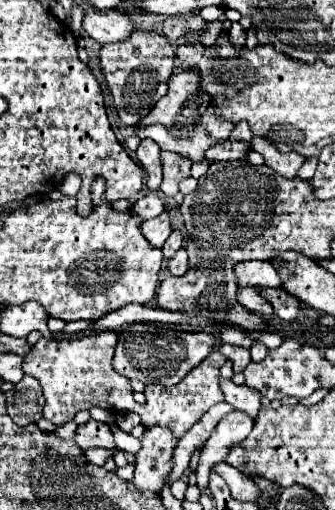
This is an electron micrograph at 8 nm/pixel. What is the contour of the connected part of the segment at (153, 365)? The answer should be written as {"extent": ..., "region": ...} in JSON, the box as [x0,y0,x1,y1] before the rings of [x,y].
{"extent":[113,325,217,387],"region":[[[125,325],[119,333],[119,343],[115,347],[113,369],[127,377],[137,379],[145,385],[161,383],[167,387],[177,385],[193,367],[197,367],[211,349],[217,345],[217,337],[213,333],[183,333],[163,325]]]}

